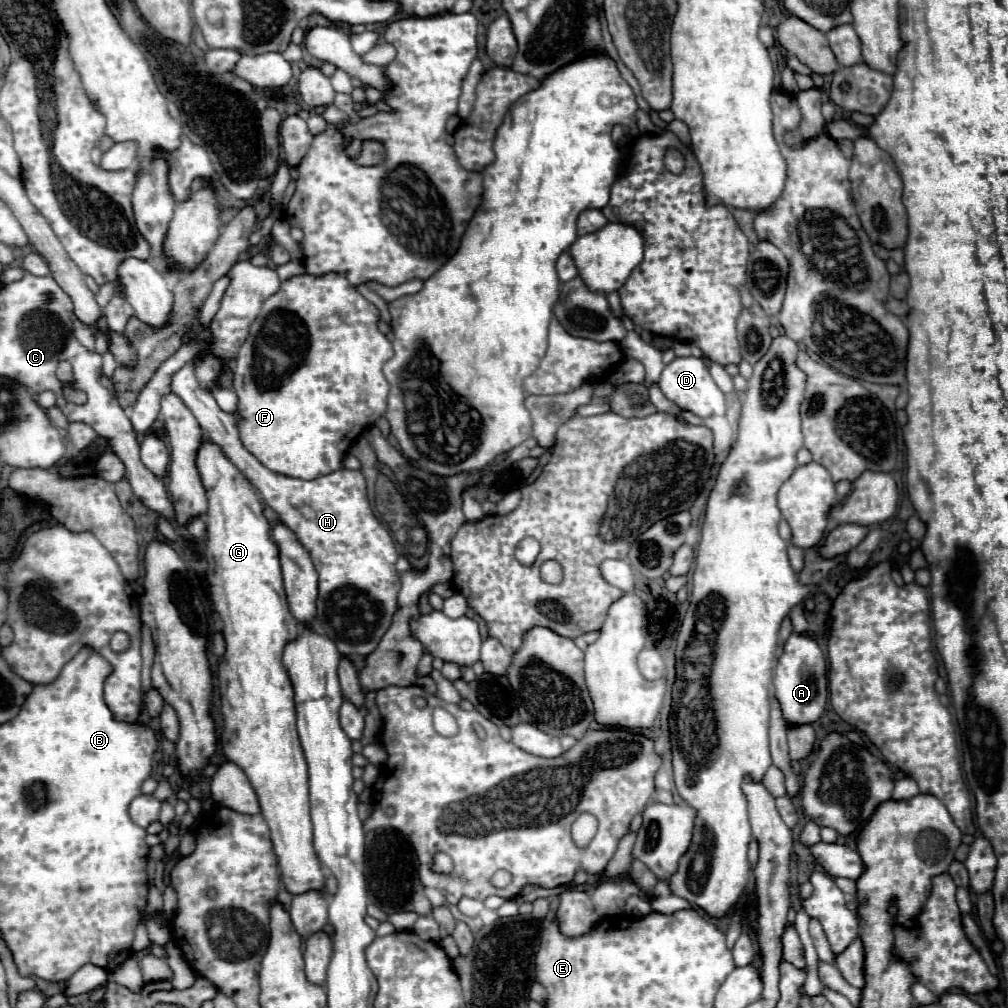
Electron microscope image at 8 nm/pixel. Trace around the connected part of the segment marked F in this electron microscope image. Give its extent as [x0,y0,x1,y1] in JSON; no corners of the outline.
[233,272,393,480]

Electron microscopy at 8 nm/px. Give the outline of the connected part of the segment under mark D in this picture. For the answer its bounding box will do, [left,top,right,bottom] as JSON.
[659,356,727,418]

